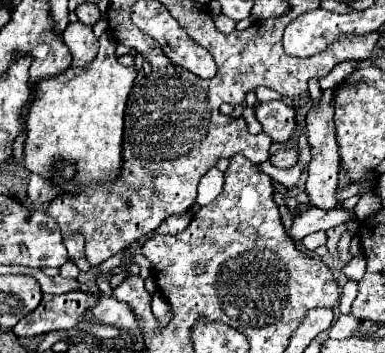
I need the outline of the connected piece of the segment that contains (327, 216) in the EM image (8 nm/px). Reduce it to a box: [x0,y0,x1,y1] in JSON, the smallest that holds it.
[289,207,353,255]

